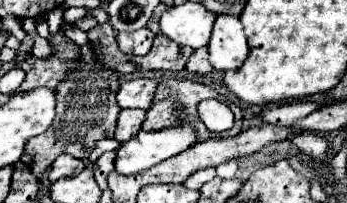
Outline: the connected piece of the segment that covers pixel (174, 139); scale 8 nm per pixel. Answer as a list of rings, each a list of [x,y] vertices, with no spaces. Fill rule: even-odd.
[[[189,123],[159,129],[159,131],[139,131],[127,143],[121,143],[115,161],[115,171],[131,175],[149,169],[173,155],[183,153],[197,143],[197,129]]]

